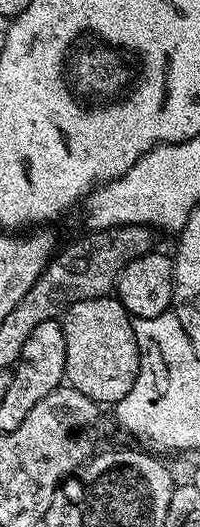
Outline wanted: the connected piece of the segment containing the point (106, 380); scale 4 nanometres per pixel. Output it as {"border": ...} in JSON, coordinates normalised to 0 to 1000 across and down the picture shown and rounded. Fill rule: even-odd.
{"border":[[[585,564],[380,571],[330,588],[330,596],[305,600],[300,611],[320,632],[325,725],[360,738],[420,746],[420,753],[480,769],[515,769],[510,765],[580,769],[620,753],[640,753],[690,713],[690,657],[670,605],[650,592],[620,586],[605,571]]]}

